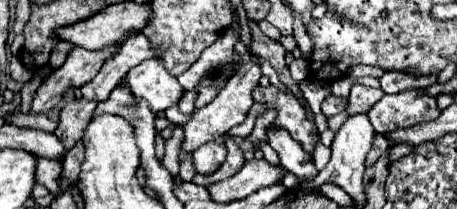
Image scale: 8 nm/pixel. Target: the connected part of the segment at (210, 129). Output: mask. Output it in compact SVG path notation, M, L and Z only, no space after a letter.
M256 62L240 64L238 70L236 70L236 74L226 82L226 86L220 90L220 94L208 106L204 106L198 112L194 112L186 124L182 124L184 140L182 140L178 158L182 158L184 154L192 154L194 150L198 150L200 146L204 146L206 142L212 142L212 140L224 136L230 128L242 124L244 118L246 118L246 114L248 114L248 110L254 104L254 100L250 98L250 90L254 90L254 86L258 86L260 76L262 76L262 70L260 70L260 66Z

